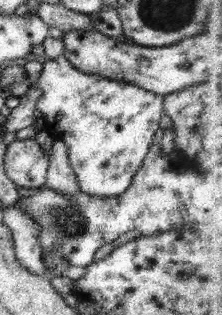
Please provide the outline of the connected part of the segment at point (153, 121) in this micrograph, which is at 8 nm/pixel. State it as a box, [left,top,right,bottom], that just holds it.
[35,56,164,197]

